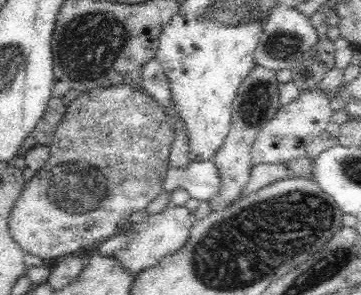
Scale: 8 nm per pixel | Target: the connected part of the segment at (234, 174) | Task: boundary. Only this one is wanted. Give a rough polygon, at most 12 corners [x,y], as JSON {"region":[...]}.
{"region":[[256,64],[239,85],[229,132],[212,156],[214,210],[241,196],[257,133],[275,116],[274,70]]}

